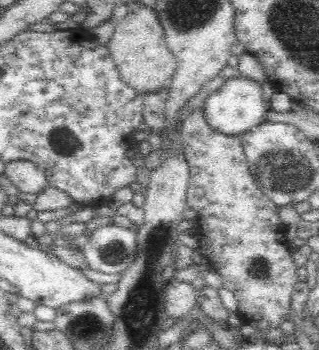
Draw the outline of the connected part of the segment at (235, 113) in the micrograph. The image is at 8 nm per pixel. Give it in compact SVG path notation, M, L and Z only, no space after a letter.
M236 77L226 79L224 84L216 91L208 95L202 107L206 123L216 132L224 135L240 137L253 126L260 124L267 114L262 99L260 83L248 77Z

